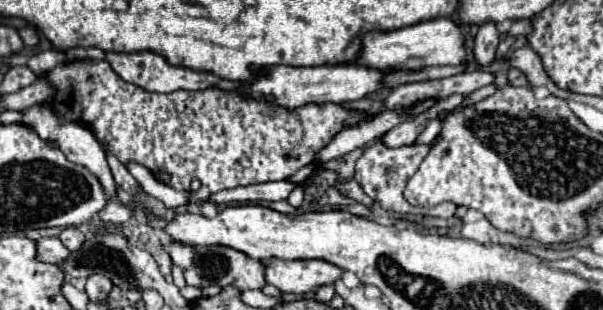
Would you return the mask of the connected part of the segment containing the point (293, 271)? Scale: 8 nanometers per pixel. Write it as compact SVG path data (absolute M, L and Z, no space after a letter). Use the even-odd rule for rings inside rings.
M277 257L263 259L265 281L283 293L309 293L321 285L333 285L341 277L341 269L323 259L283 261Z

